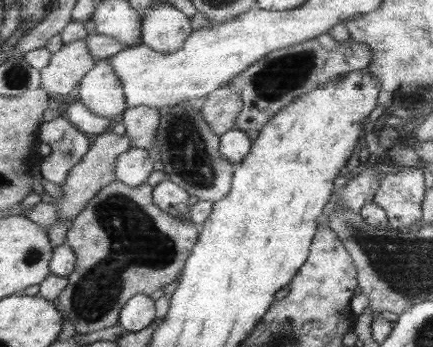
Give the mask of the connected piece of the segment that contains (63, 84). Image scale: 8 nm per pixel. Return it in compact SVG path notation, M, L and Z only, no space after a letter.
M87 40L64 44L53 55L52 63L42 70L42 87L52 96L71 96L97 64L98 60L91 54Z

